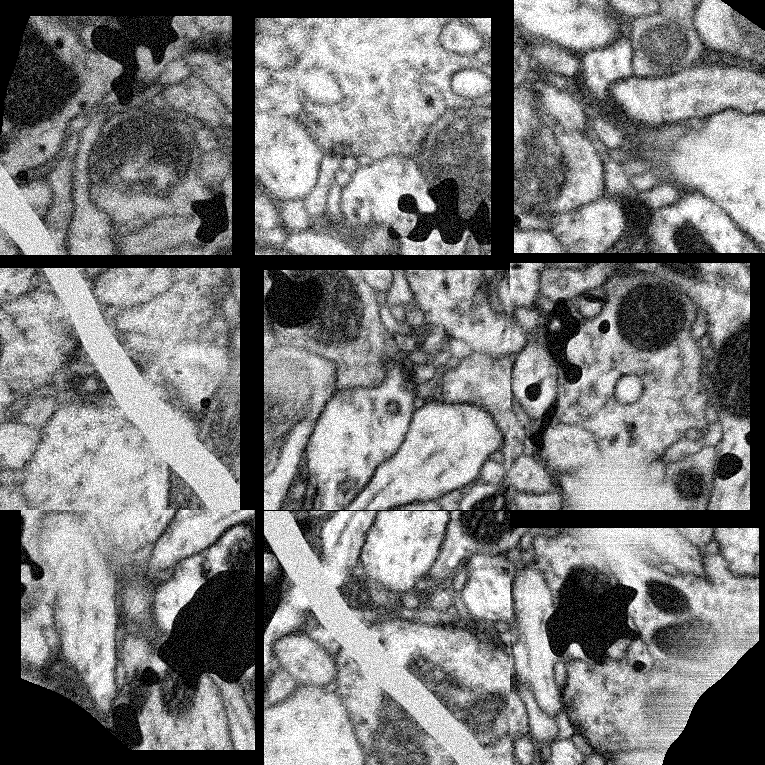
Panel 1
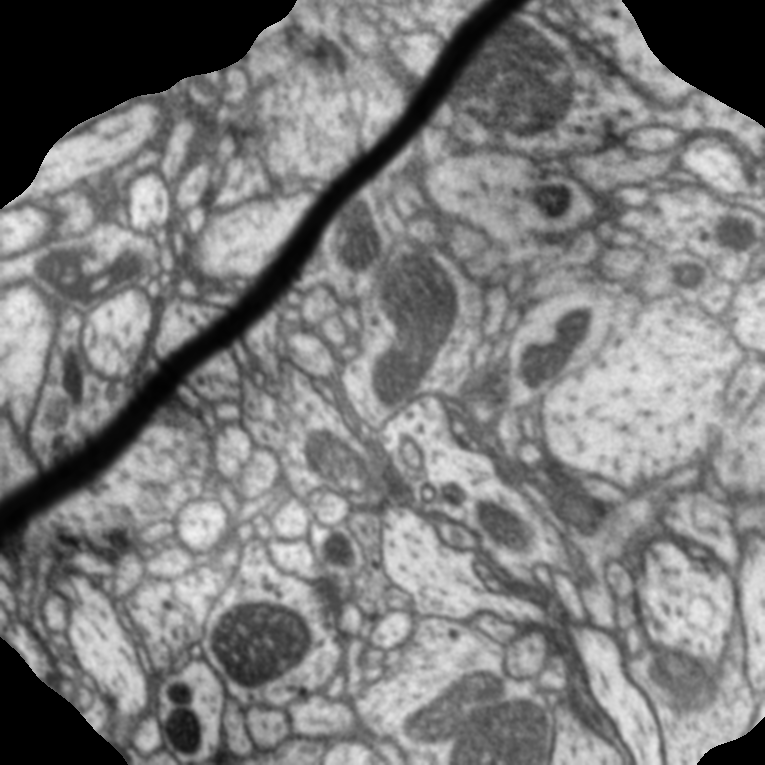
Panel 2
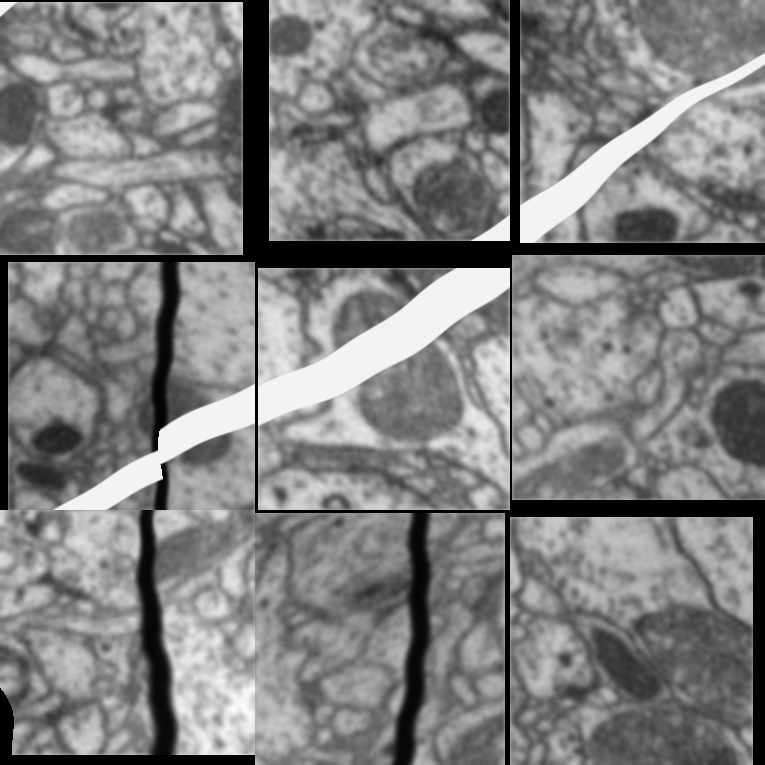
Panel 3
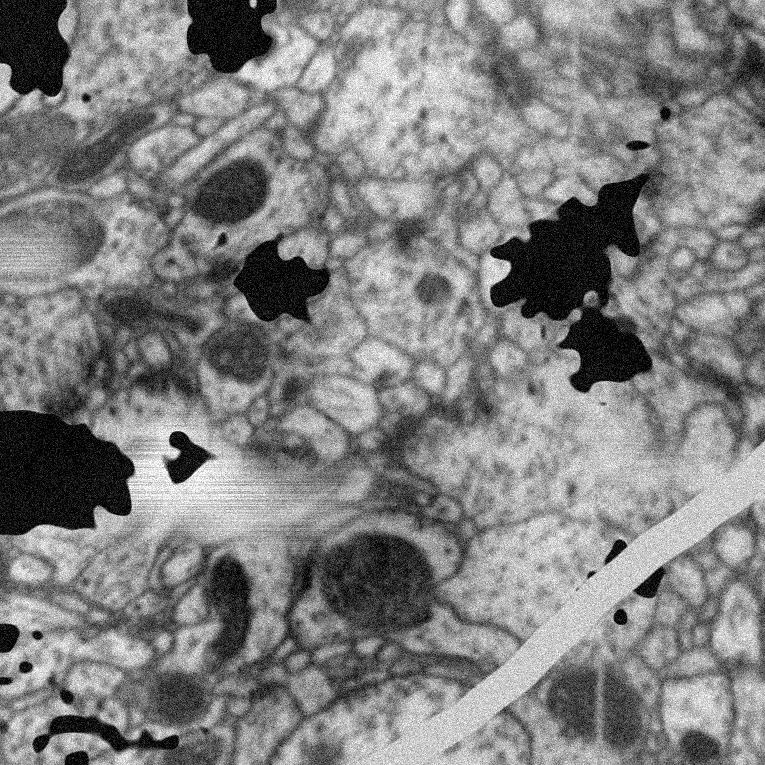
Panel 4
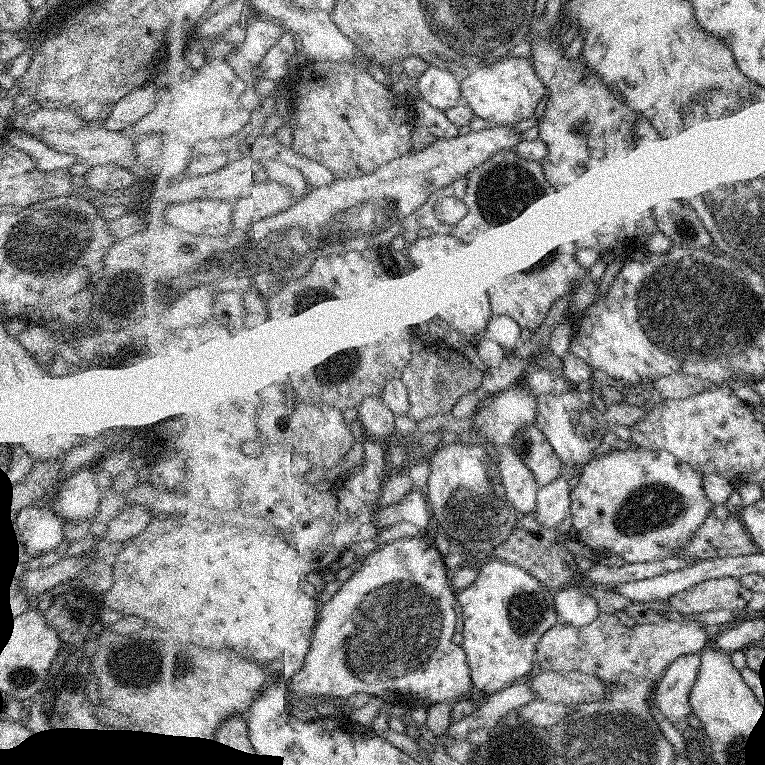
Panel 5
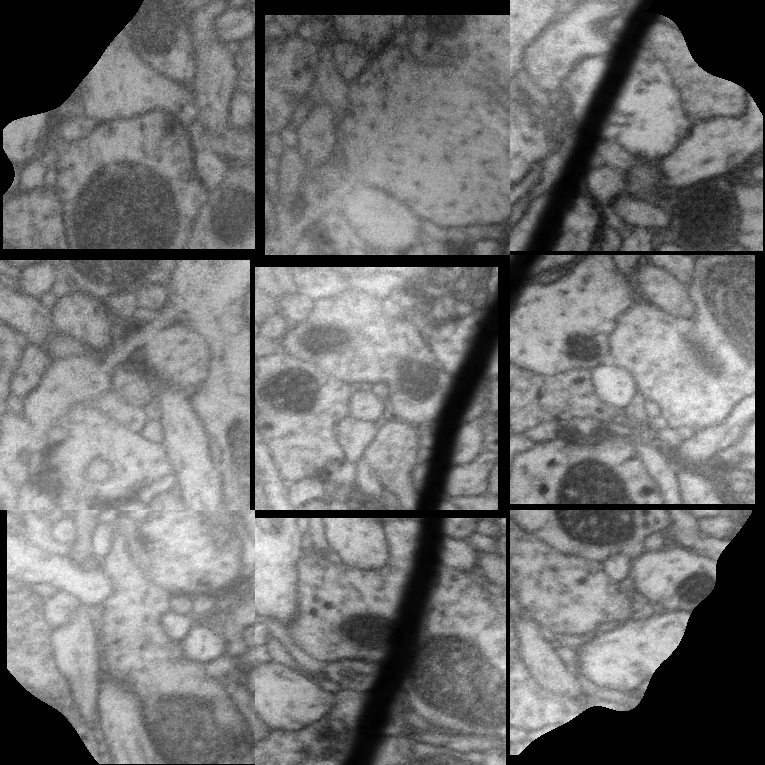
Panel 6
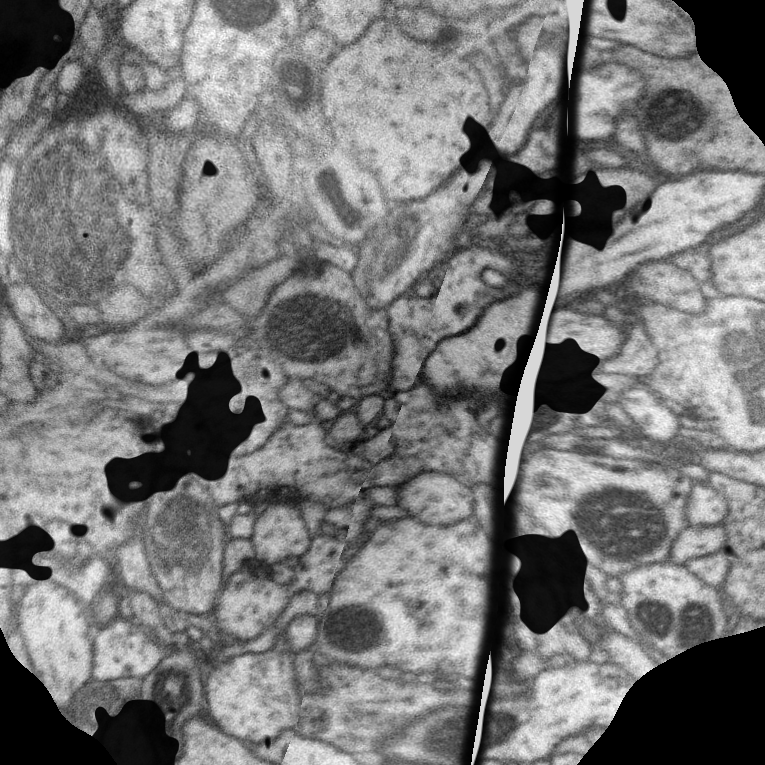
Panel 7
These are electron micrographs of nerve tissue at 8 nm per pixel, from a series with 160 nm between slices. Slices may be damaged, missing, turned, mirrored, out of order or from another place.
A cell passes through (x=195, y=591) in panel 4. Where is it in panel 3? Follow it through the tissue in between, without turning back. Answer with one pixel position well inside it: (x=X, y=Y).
(x=41, y=154)

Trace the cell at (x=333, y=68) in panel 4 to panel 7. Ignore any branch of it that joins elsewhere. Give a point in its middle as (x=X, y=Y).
(x=119, y=648)

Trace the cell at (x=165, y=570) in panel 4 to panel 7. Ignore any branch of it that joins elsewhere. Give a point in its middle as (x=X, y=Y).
(x=658, y=420)

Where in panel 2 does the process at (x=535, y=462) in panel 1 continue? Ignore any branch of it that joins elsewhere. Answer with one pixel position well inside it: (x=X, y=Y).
(x=293, y=520)

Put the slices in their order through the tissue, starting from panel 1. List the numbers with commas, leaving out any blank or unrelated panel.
1, 7, 2, 6, 5, 3, 4

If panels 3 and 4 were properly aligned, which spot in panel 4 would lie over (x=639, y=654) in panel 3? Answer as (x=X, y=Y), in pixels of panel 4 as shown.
(x=78, y=151)

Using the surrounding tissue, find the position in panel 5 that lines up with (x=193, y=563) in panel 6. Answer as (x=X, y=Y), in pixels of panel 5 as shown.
(x=365, y=113)

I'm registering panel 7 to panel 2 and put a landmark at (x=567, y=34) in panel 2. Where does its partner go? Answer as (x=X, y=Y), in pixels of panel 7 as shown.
(x=37, y=132)

